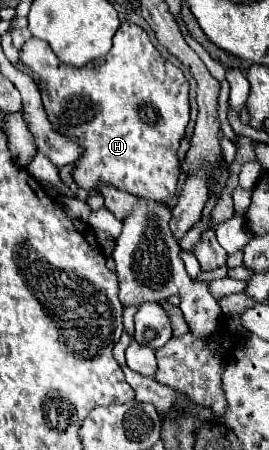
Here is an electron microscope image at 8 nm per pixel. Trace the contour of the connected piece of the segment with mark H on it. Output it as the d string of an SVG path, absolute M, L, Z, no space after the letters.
M131 21L121 23L119 31L113 37L111 51L103 59L91 61L85 67L69 67L69 65L61 63L57 59L57 55L49 49L49 45L45 45L45 41L35 39L35 37L31 37L29 41L23 43L23 47L19 49L19 59L21 59L21 63L25 67L29 67L39 77L39 91L41 91L41 97L43 97L43 107L45 107L47 119L53 125L53 129L57 129L59 133L65 133L65 137L73 137L73 141L77 141L81 145L81 149L83 149L83 155L81 155L81 159L77 159L73 163L73 173L71 173L73 179L75 179L75 183L77 183L77 187L81 187L81 189L99 189L103 185L109 185L109 187L115 187L115 189L121 189L121 191L127 191L127 193L133 193L133 195L141 195L141 197L149 195L151 199L161 201L161 203L169 201L169 197L175 195L175 187L177 187L179 173L181 173L179 171L177 151L179 151L179 141L185 135L185 127L189 123L189 81L181 73L179 67L175 67L171 61L165 61L159 55L159 51L155 49L155 45L149 41L149 35L145 33L145 29L141 29L139 25L135 25Z

